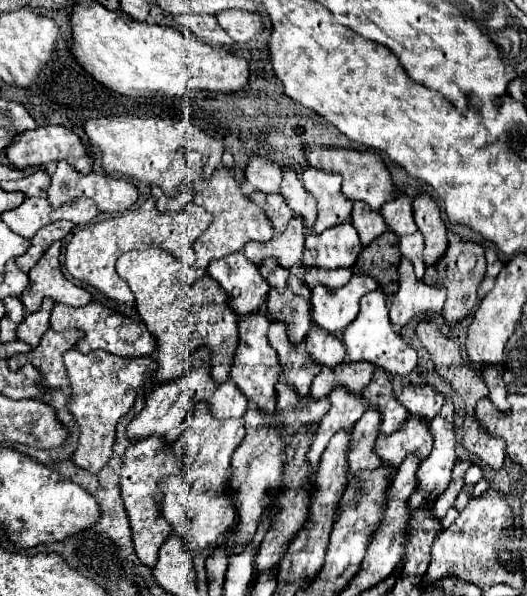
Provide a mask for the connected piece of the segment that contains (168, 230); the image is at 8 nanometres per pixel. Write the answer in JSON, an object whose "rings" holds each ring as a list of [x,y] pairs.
{"rings":[[[147,199],[141,207],[125,211],[119,217],[103,219],[97,223],[89,223],[83,229],[79,229],[67,243],[67,257],[65,257],[65,269],[71,277],[89,283],[91,287],[105,293],[109,299],[125,305],[133,305],[135,297],[129,291],[129,285],[121,281],[115,273],[115,261],[125,251],[131,249],[145,249],[145,247],[161,247],[169,251],[175,259],[181,259],[181,266],[186,266],[186,283],[193,283],[207,274],[207,267],[193,267],[196,254],[193,253],[193,241],[209,227],[209,221],[213,221],[211,213],[207,213],[197,203],[189,203],[181,213],[159,213],[155,207],[155,199]]]}

